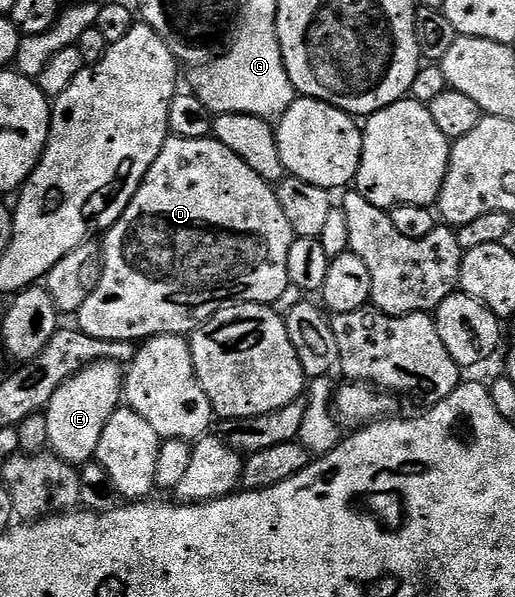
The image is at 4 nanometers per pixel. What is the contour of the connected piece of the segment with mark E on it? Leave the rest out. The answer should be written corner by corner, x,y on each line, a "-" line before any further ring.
93,362
85,370
80,370
75,377
62,384
58,392
54,392
44,414
51,453
77,468
93,461
98,440
102,440
102,428
106,428
106,420
110,420
110,416
114,416
121,406
122,370
119,365

